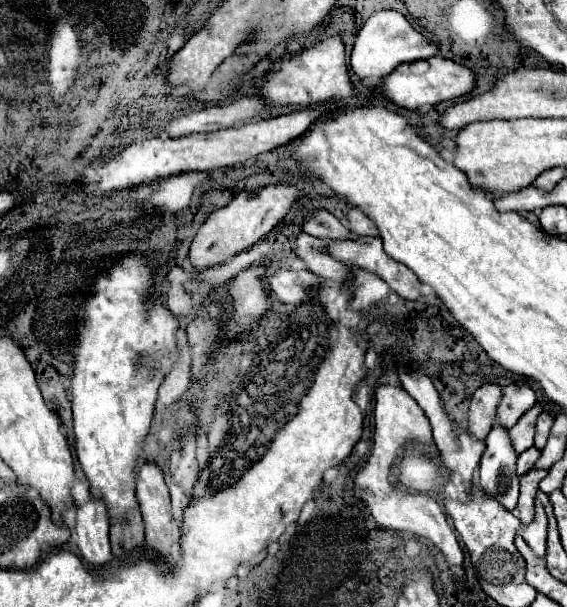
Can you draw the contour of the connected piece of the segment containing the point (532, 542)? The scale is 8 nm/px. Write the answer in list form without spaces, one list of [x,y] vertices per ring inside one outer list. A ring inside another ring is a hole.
[[[536,500],[536,518],[522,526],[520,530],[520,536],[526,540],[526,544],[534,550],[536,556],[544,558],[546,556],[546,528],[548,528],[548,522],[546,522],[546,514],[544,514],[544,508],[542,504]]]

